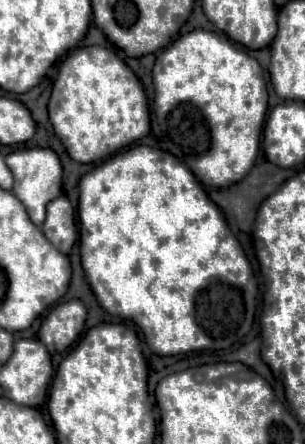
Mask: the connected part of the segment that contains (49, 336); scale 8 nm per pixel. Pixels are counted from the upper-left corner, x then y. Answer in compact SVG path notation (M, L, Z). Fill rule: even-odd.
M70 299L60 305L56 305L48 317L44 319L38 339L46 345L50 353L62 353L66 351L80 331L84 329L86 321L86 307L80 299Z

